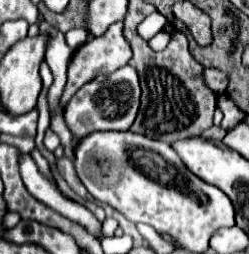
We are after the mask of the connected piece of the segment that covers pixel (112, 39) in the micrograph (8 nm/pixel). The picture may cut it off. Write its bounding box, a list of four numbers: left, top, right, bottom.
[59,21,131,108]

